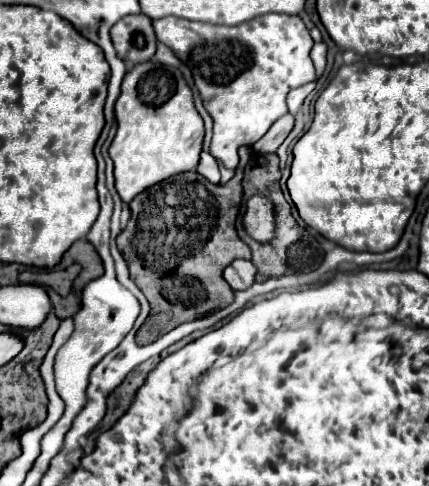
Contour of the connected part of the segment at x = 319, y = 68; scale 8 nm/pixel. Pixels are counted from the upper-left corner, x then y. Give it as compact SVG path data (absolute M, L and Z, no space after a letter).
M324 42L314 43L310 57L313 61L314 68L316 69L316 74L320 76L323 74L326 64L327 64L327 46Z

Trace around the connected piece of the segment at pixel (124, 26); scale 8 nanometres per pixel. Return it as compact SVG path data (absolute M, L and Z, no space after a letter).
M132 14L118 20L112 28L112 42L124 62L146 62L154 56L158 40L152 32L152 20L144 14Z

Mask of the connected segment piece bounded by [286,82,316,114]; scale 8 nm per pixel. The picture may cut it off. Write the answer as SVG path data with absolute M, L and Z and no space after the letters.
M309 82L306 86L300 86L300 88L296 88L296 90L290 90L290 94L288 94L288 98L286 98L290 114L296 114L296 112L300 110L300 106L302 106L304 98L306 98L306 96L315 89L315 86L316 82Z

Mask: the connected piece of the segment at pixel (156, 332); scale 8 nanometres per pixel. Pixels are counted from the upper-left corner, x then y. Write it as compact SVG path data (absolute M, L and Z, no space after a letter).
M244 146L244 148L238 148L238 154L240 154L240 164L236 168L236 174L224 186L208 182L198 172L182 172L160 184L146 188L130 202L130 212L132 212L130 220L126 228L118 234L116 242L128 264L132 282L144 292L144 296L148 298L152 306L150 316L146 318L144 326L138 332L140 336L138 344L150 344L158 340L162 334L170 332L172 328L184 322L202 318L208 312L214 312L216 308L226 308L228 304L232 304L234 292L224 282L222 270L236 258L252 256L250 246L238 238L236 228L234 228L240 202L242 202L242 172L250 158L250 150Z

